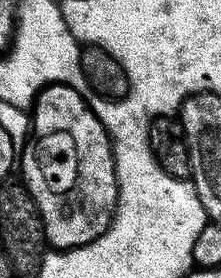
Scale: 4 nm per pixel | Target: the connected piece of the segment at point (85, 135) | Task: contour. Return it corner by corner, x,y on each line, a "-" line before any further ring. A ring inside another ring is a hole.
52,83
51,86
44,88
39,95
36,96
34,106
31,108
32,114
32,140
24,147
24,156
19,156
18,167
24,170
22,182
28,188
28,192
32,194
32,200
38,205
40,216
44,222
44,238
53,248
71,249
73,247
81,247
87,243
96,240
105,229
112,224
112,215
116,212
116,200
120,197
120,190
116,184
116,166
114,165
114,157
112,156
112,140
108,137
108,131
101,123
100,118
96,116
95,110
90,106
78,101
82,97
81,92
67,87
61,83

